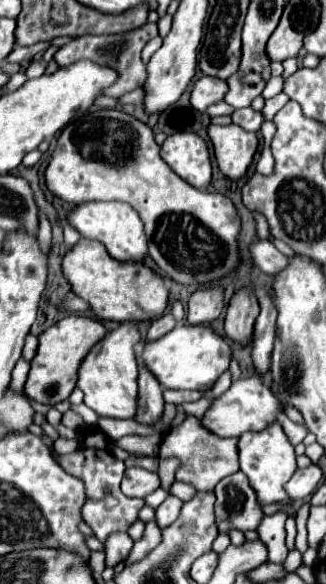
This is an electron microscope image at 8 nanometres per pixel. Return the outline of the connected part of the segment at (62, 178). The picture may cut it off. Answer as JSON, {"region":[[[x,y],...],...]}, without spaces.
{"region":[[[91,110],[69,122],[57,138],[55,152],[45,170],[45,184],[55,196],[69,204],[81,204],[87,200],[121,200],[131,204],[145,224],[149,256],[167,276],[179,284],[209,284],[209,280],[223,278],[239,264],[237,234],[241,220],[233,202],[219,192],[197,190],[181,180],[161,160],[159,146],[153,140],[151,128],[121,110]]]}

